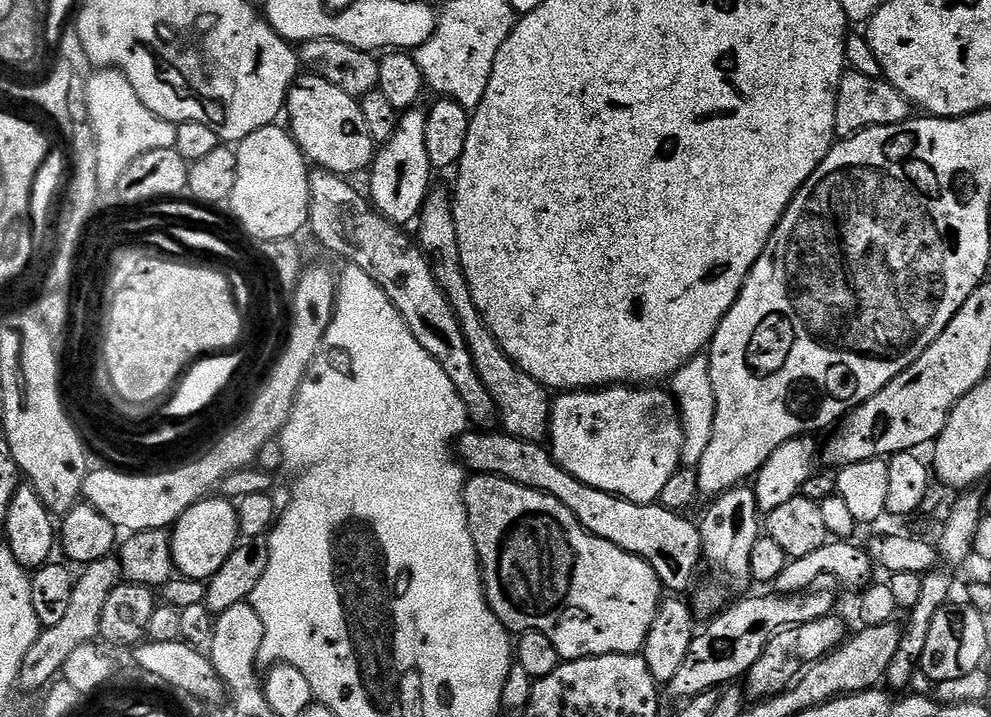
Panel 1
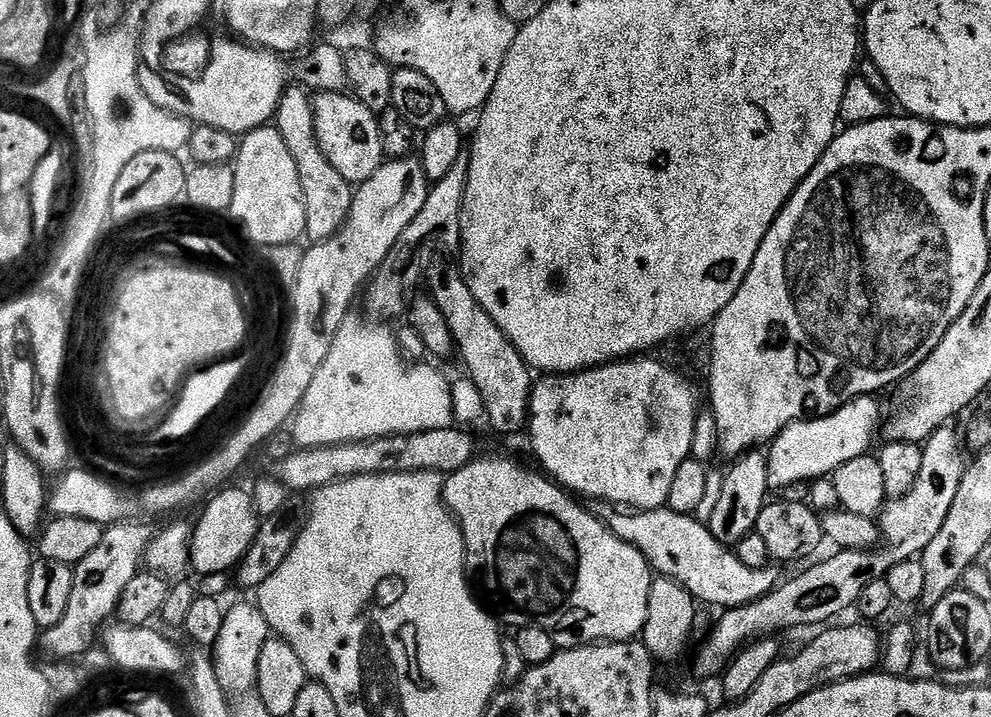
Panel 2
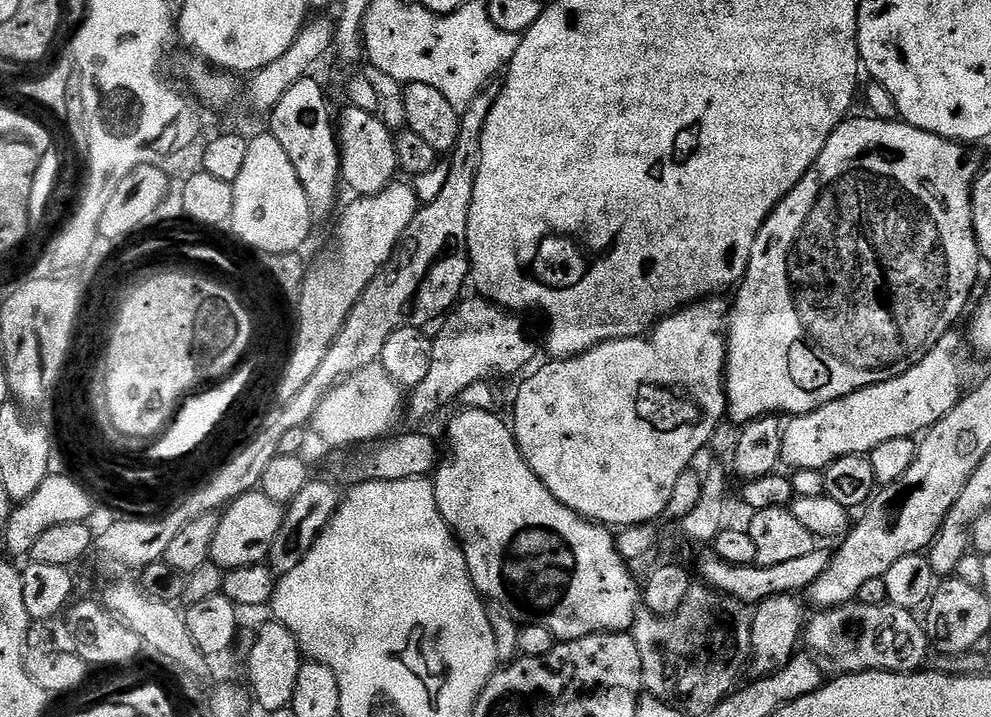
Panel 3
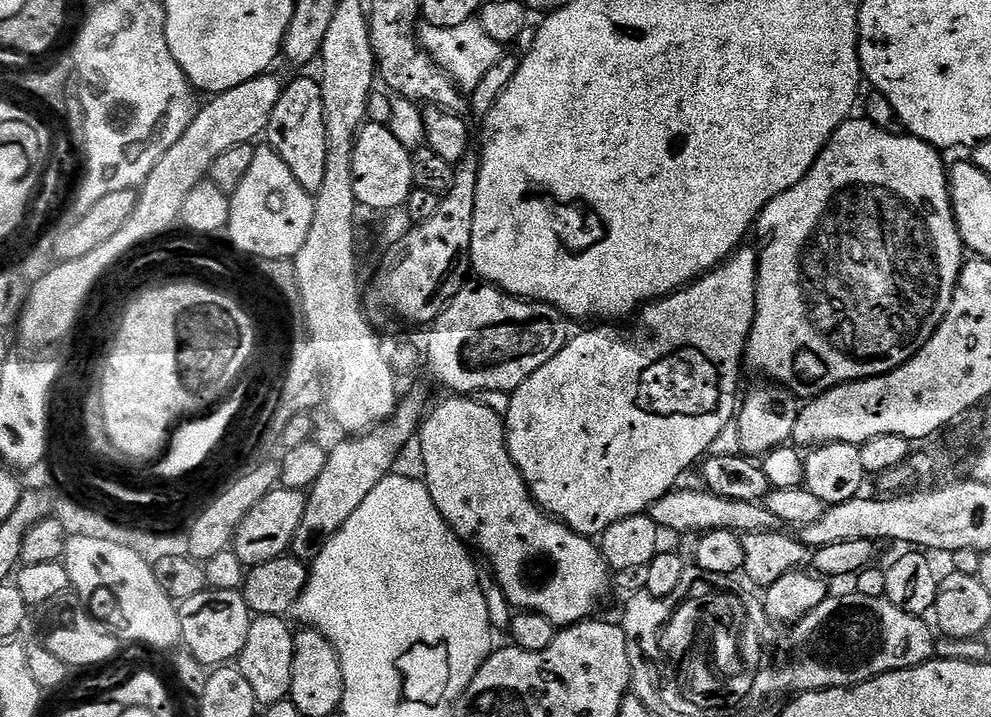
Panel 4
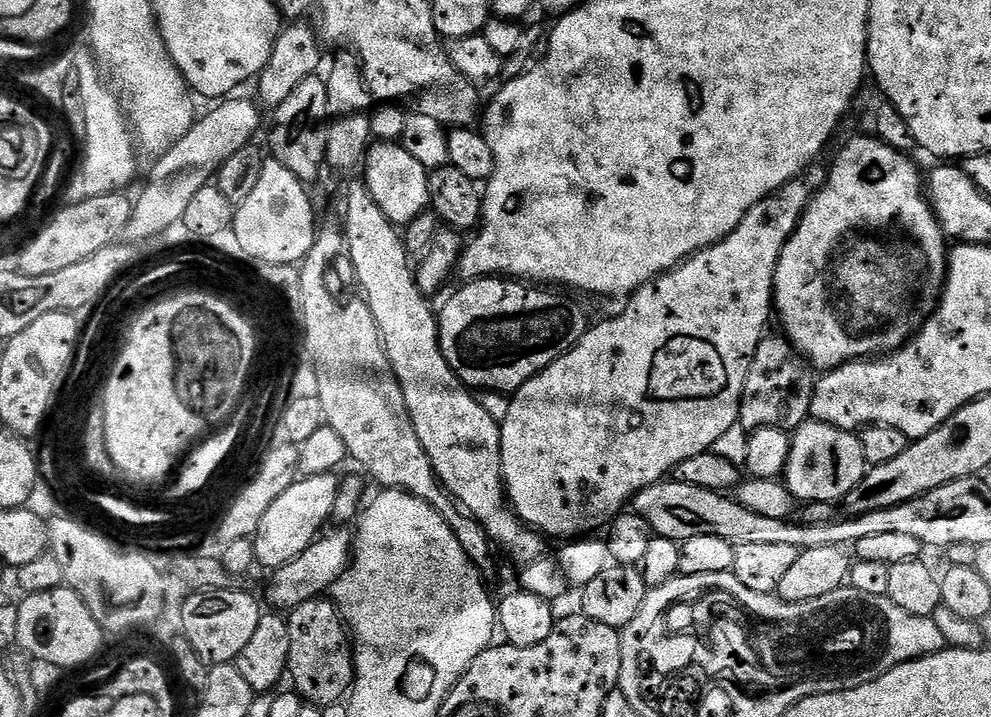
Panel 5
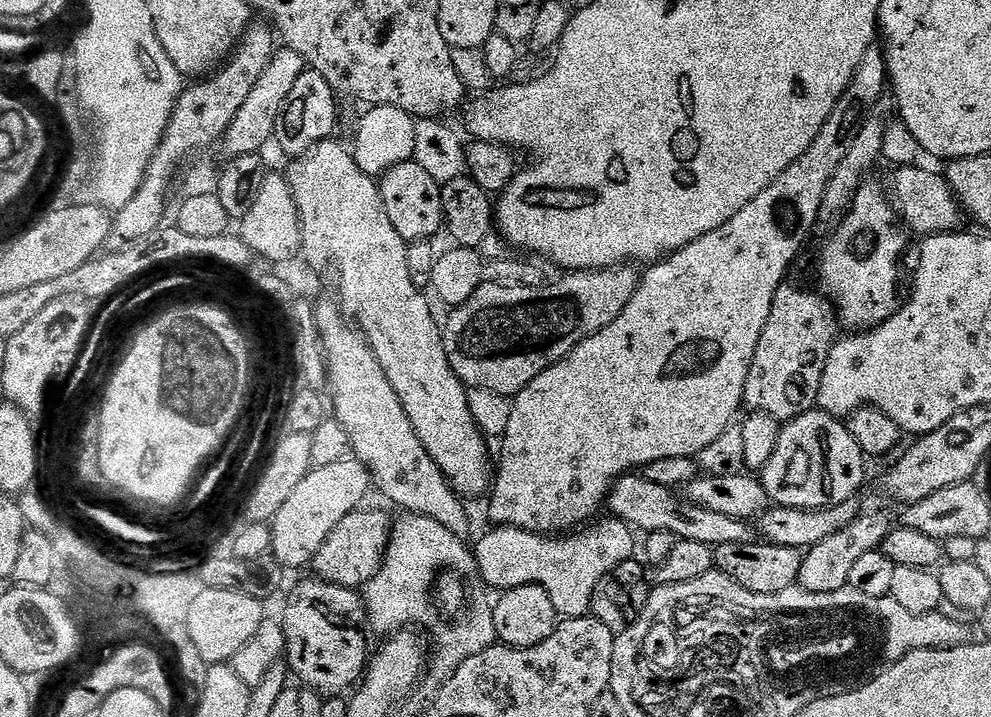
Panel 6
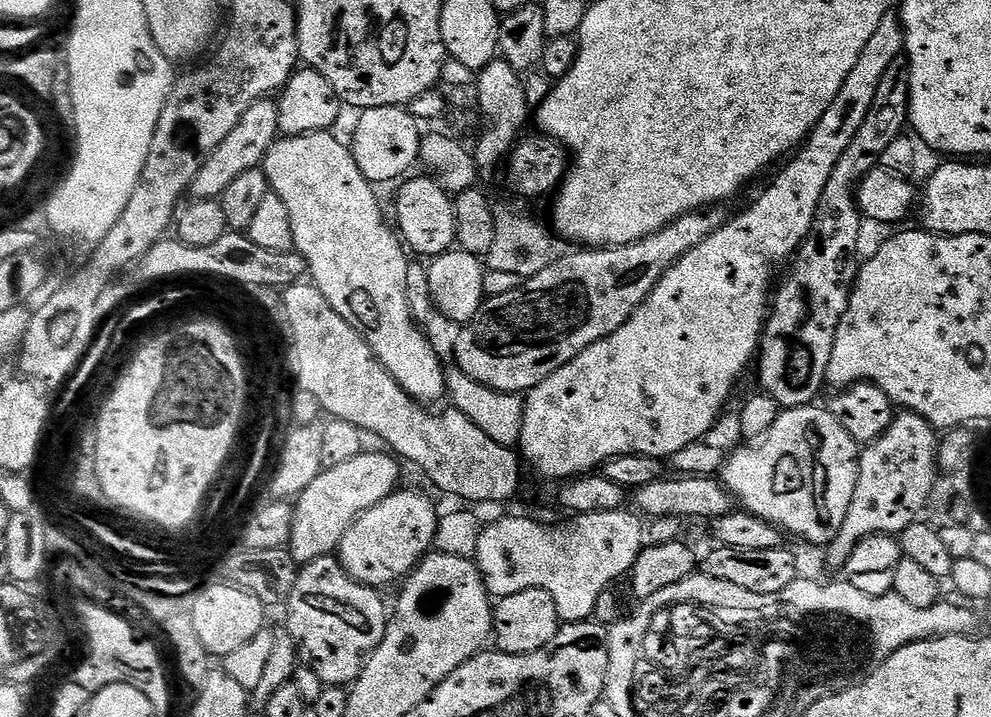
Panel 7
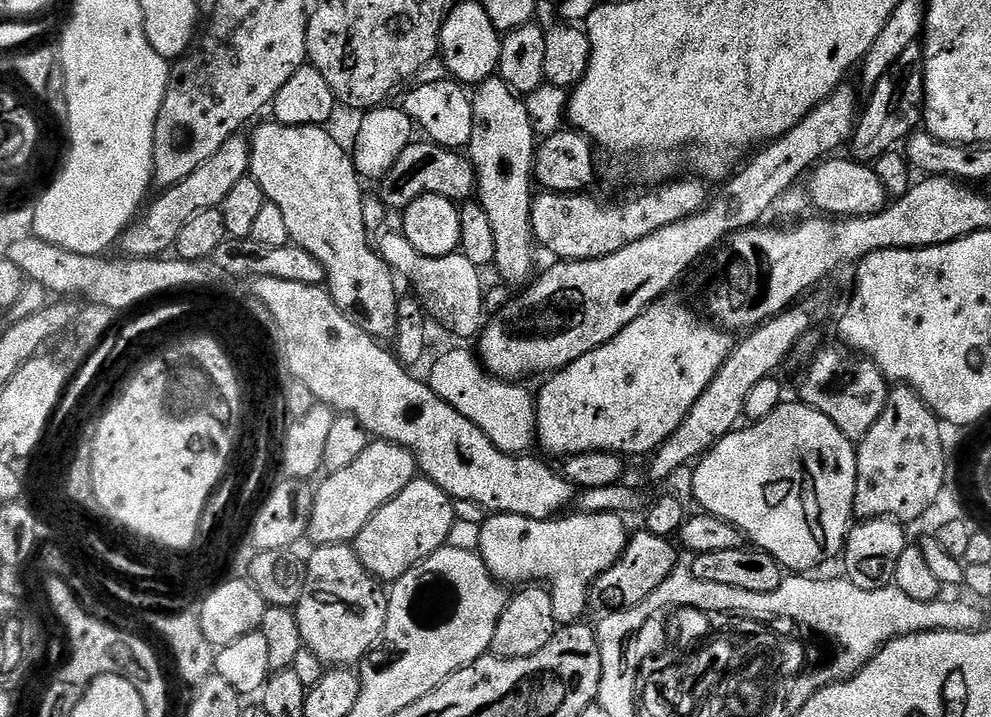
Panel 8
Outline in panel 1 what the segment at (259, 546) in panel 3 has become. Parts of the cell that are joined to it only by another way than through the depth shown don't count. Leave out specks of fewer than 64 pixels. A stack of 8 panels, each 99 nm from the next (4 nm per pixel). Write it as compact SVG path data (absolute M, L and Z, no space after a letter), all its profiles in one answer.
M205 498L190 506L190 510L186 510L170 529L172 562L175 571L187 580L207 582L214 574L218 574L218 570L222 570L222 562L230 558L241 539L236 504L228 498L212 499Z

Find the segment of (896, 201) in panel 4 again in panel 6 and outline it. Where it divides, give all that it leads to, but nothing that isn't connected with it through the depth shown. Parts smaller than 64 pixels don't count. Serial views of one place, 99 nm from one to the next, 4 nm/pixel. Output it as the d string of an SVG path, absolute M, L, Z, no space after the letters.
M871 182L860 185L848 211L833 228L820 248L819 291L833 304L841 329L876 328L902 303L902 292L900 296L896 287L900 284L902 257L909 247L909 233L892 209L885 189Z

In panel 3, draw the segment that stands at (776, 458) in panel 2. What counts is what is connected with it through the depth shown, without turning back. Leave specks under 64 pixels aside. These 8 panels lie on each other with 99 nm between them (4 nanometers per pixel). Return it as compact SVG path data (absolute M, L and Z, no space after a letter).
M956 330L946 333L941 340L936 341L935 346L930 350L930 354L926 354L926 358L922 358L922 362L918 362L913 368L906 370L906 374L902 374L898 378L890 378L881 384L866 386L854 394L846 394L841 400L826 402L826 406L822 406L810 414L791 417L791 419L784 424L784 433L782 434L782 454L780 455L781 461L783 461L785 465L788 463L790 466L789 469L792 470L798 468L801 468L802 470L823 470L830 467L830 465L836 462L838 458L846 458L847 456L867 456L869 452L874 450L874 446L882 446L882 442L890 442L890 438L906 438L907 436L916 438L927 432L929 428L933 428L942 417L946 414L950 414L950 410L954 410L954 406L966 392L966 387L964 388L964 376L960 373L960 363L964 360L964 348L966 352L966 340L961 333L960 336L958 333L959 331Z

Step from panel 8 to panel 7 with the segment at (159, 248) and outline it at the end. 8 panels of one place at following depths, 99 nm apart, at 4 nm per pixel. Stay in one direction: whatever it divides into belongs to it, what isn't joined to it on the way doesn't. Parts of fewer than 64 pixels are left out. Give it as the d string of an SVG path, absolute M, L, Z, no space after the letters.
M265 98L254 102L254 106L250 106L250 110L246 110L246 114L242 114L238 126L234 126L234 130L230 130L230 134L226 134L224 141L218 142L214 154L210 154L210 158L206 158L206 162L202 162L198 174L192 179L191 195L197 200L219 198L226 190L226 186L230 186L230 182L234 182L234 178L246 174L246 170L254 170L263 165L266 154L280 135L277 101Z

